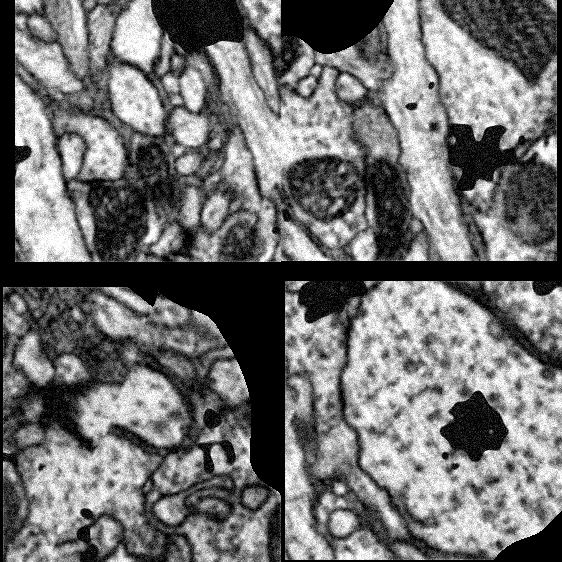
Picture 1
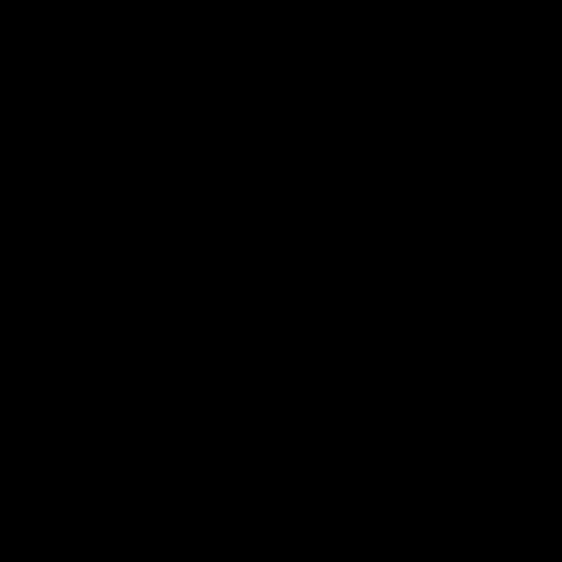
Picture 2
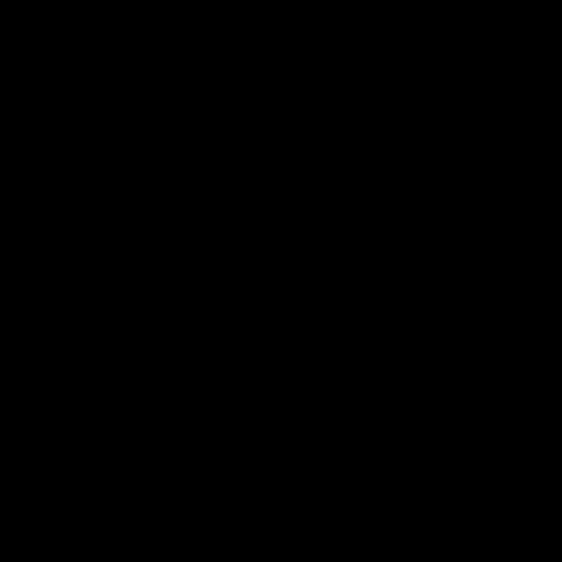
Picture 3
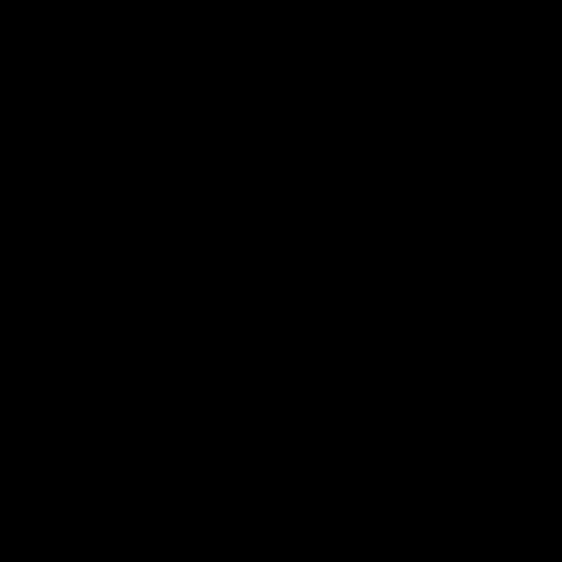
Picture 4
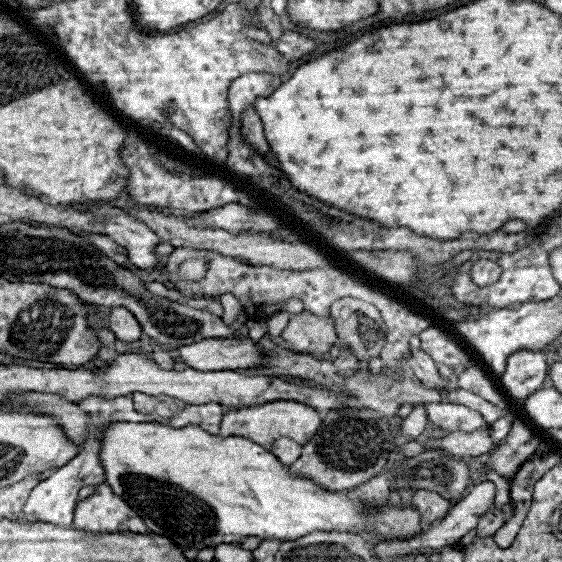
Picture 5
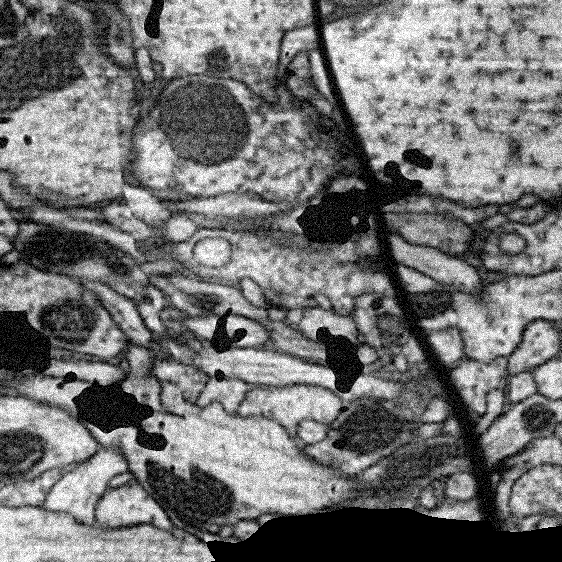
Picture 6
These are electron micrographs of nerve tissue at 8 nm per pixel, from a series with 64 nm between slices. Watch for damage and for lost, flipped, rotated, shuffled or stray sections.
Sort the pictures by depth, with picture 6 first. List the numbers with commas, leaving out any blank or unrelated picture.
6, 5, 1

